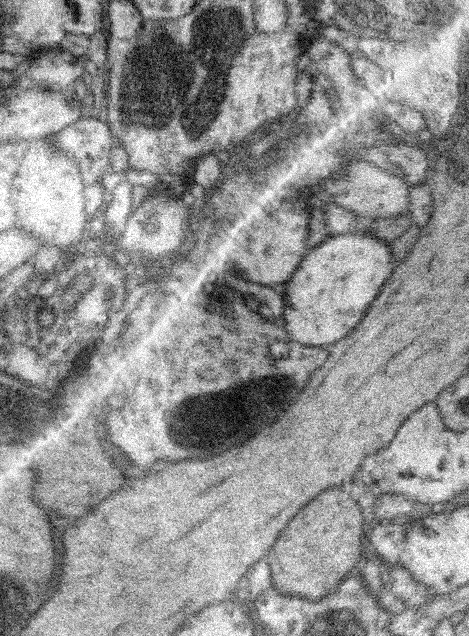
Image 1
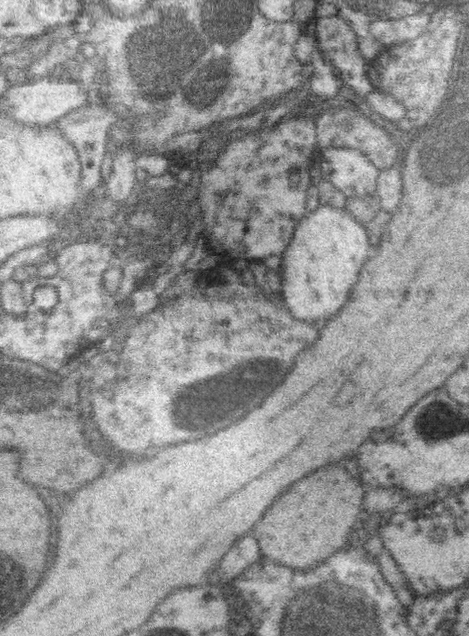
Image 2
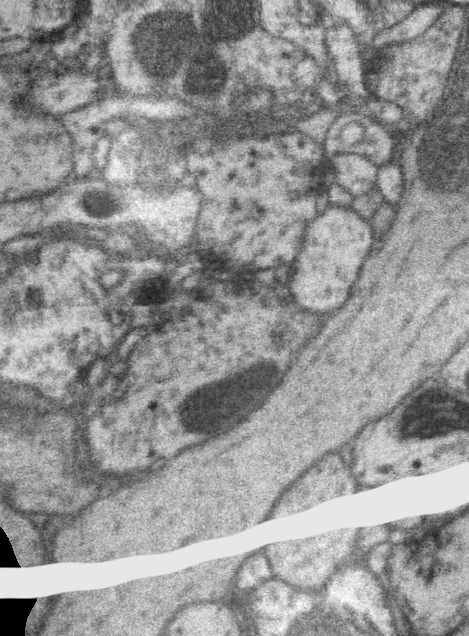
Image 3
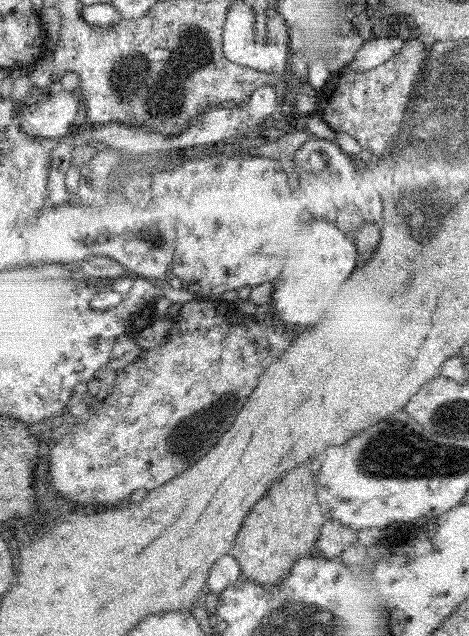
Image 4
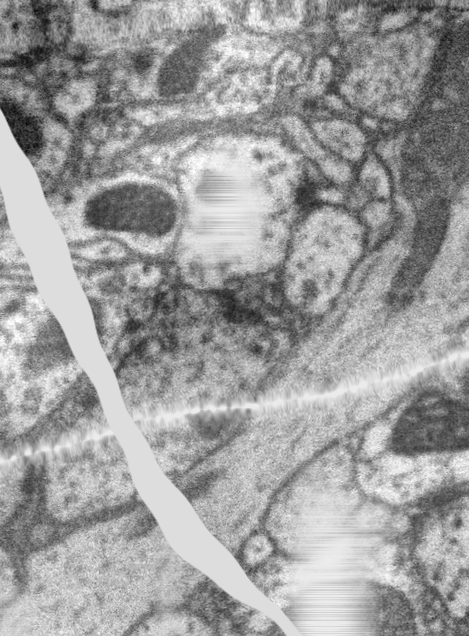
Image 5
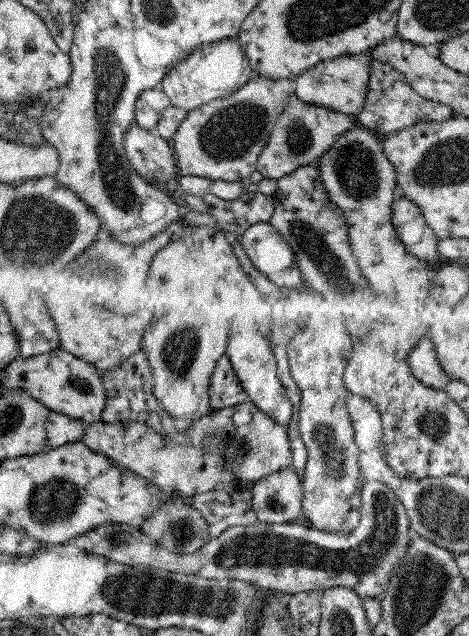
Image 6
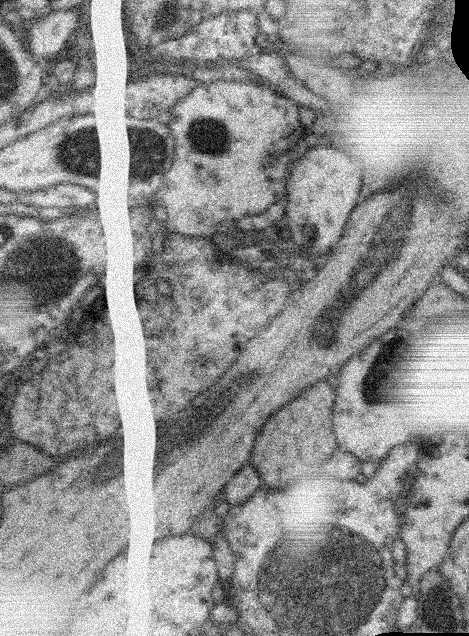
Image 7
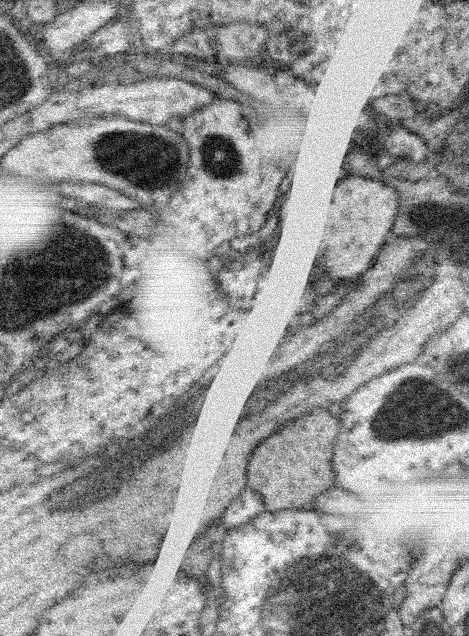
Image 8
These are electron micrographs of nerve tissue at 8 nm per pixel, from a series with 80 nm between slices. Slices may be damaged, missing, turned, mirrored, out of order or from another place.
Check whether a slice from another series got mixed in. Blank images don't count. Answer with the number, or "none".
6

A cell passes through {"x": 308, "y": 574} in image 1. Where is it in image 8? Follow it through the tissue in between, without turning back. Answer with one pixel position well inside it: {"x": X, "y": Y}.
{"x": 287, "y": 470}

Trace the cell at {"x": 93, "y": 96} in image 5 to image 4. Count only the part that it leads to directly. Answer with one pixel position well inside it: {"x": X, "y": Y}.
{"x": 53, "y": 118}

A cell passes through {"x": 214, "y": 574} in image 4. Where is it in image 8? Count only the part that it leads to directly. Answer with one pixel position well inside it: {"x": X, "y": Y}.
{"x": 249, "y": 504}

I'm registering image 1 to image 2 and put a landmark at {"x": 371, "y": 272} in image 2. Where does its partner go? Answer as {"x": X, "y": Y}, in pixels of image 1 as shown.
{"x": 394, "y": 283}

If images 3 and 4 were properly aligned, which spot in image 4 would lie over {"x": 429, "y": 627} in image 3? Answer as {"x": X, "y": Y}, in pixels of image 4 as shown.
{"x": 404, "y": 624}

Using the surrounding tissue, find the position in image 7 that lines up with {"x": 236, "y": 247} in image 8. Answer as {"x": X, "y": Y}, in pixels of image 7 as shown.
{"x": 241, "y": 223}

